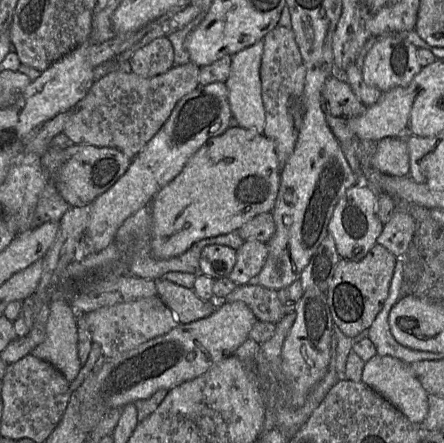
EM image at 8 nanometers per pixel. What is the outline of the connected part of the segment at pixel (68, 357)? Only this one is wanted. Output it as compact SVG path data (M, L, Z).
M50 303L50 316L45 340L31 354L50 362L72 383L82 365L78 357L78 313L70 303Z

